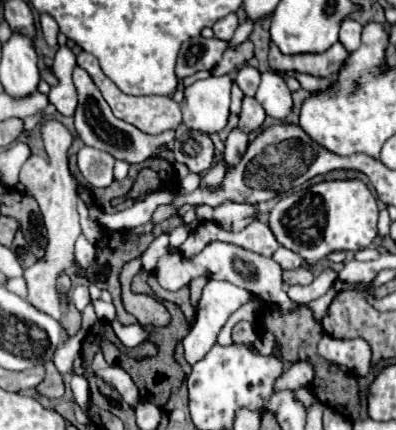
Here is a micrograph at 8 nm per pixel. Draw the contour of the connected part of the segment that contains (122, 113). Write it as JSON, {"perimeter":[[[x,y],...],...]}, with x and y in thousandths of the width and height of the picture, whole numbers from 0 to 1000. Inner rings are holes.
{"perimeter":[[[205,121],[205,126],[194,130],[194,149],[199,149],[210,163],[220,163],[220,172],[240,186],[240,200],[250,205],[250,214],[260,219],[260,228],[270,233],[270,242],[280,247],[285,265],[290,265],[301,279],[336,288],[341,298],[351,298],[351,302],[366,307],[366,312],[407,312],[407,307],[437,302],[437,298],[447,298],[447,293],[457,288],[457,251],[452,251],[452,242],[447,242],[437,228],[427,228],[427,223],[326,223],[326,219],[306,214],[306,209],[260,172],[260,163],[255,163],[255,153],[250,153],[250,140],[245,140],[235,126],[225,126],[225,121]]]}

